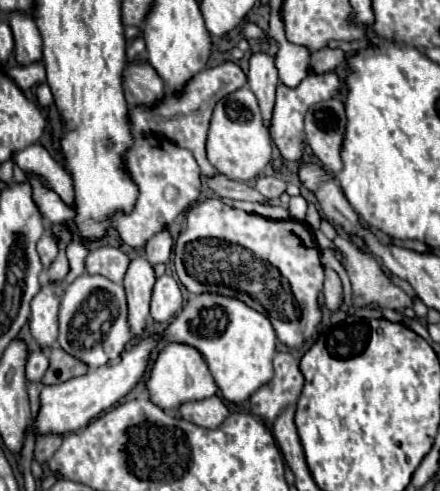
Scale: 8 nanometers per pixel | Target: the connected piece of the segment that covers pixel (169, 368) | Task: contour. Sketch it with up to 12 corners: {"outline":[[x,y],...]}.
{"outline":[[168,342],[146,378],[162,410],[218,392],[194,346]]}

